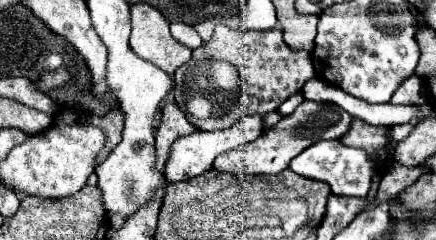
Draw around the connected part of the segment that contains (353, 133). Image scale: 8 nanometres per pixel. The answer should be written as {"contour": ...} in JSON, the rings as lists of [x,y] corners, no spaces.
{"contour":[[[355,118],[351,124],[351,130],[347,132],[347,136],[341,138],[341,142],[347,146],[353,146],[353,148],[363,148],[367,152],[375,152],[377,148],[383,148],[385,144],[389,144],[385,130],[387,128],[383,128],[383,126],[371,126],[371,124],[365,124],[363,120]]]}

